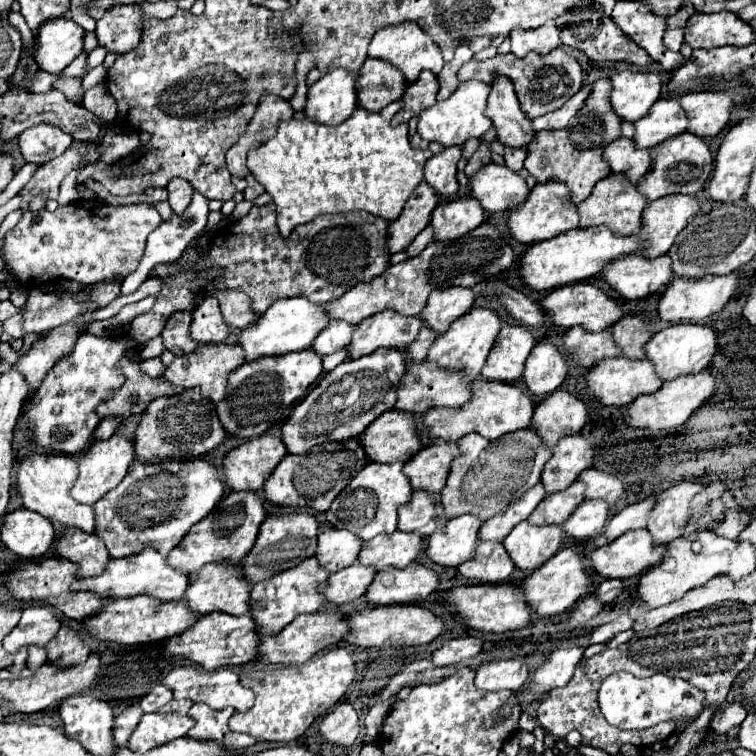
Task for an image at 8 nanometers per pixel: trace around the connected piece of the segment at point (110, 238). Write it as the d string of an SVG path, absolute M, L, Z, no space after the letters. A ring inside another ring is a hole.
M69 203L53 213L47 209L27 211L19 223L5 235L5 263L9 273L21 285L41 285L63 277L81 285L91 285L109 277L127 277L137 269L145 249L147 235L163 219L147 205L105 205L105 203Z

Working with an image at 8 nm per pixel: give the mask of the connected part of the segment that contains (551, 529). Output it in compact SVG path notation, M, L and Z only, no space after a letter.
M523 521L503 541L507 555L521 571L539 569L553 553L561 549L563 531L557 525L535 527Z

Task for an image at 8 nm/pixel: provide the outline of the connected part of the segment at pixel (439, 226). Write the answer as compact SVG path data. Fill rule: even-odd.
M459 197L439 203L431 213L429 225L433 227L435 241L453 241L479 227L483 219L485 215L479 201L473 201L473 197Z

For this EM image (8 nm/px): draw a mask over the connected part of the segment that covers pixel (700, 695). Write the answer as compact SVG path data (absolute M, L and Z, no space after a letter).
M631 673L609 675L599 689L599 707L605 719L619 729L643 729L653 727L661 721L673 721L675 733L683 731L691 721L695 721L705 705L705 693L693 687L689 681L667 675L653 675L647 679L637 679Z

